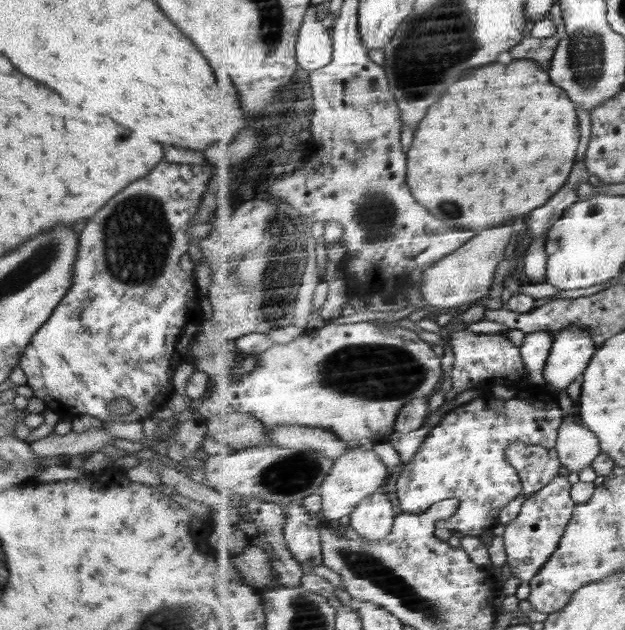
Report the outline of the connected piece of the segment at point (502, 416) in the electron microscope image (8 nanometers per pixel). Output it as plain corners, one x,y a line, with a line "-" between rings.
534,396
532,399
479,397
463,404
444,415
441,422
433,428
426,438
419,454
405,464
397,482
397,495
400,509
404,513
422,516
434,505
444,500
460,500
460,508
454,518
439,521
438,528
463,532
466,536
481,536
500,523
500,514
506,505
523,494
524,485
519,469
507,457
507,449
522,441
532,445
542,445
548,449
559,443
559,431
567,416
557,399

